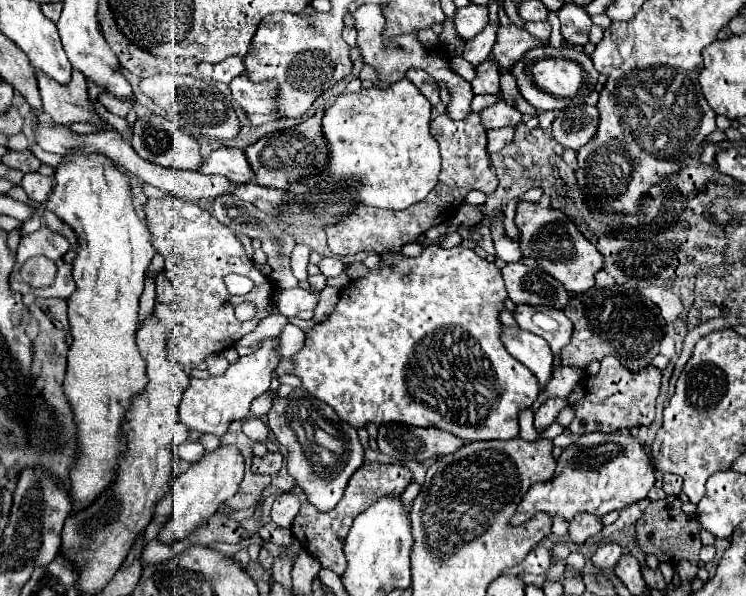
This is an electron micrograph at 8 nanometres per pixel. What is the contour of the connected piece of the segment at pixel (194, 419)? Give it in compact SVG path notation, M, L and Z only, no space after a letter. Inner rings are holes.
M265 338L259 348L245 358L239 358L237 364L229 366L223 376L209 376L207 380L189 378L189 388L183 392L181 400L181 422L187 424L191 430L199 430L205 434L223 436L233 420L249 418L249 406L253 398L265 394L271 384L271 372L279 364L279 344L271 338Z

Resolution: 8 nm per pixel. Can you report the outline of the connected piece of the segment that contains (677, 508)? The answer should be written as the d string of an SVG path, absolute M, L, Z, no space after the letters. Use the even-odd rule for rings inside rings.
M665 496L661 500L651 500L651 504L645 508L645 512L641 514L641 518L637 520L637 540L639 540L639 548L645 554L655 554L661 562L669 562L669 564L677 564L681 558L687 558L691 562L699 562L697 554L701 548L701 540L699 540L699 520L697 516L689 516L681 510L681 500L675 496ZM683 538L693 538L683 540Z

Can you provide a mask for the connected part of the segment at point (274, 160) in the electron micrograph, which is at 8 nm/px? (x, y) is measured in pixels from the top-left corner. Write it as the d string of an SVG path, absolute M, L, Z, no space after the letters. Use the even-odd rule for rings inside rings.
M319 108L311 118L301 122L299 126L263 136L261 140L257 140L255 144L245 148L245 158L249 160L249 166L253 168L257 184L283 190L285 186L289 186L291 178L303 176L323 164L323 160L325 160L325 140L321 134L323 110L325 108Z

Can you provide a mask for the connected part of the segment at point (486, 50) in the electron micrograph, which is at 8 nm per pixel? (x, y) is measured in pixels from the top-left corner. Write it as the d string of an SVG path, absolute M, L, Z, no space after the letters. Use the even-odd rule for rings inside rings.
M489 22L475 38L465 42L461 56L467 62L471 62L473 66L479 66L483 60L489 58L489 54L493 50L493 44L495 44L495 38L497 38L497 30L499 30L499 24Z

